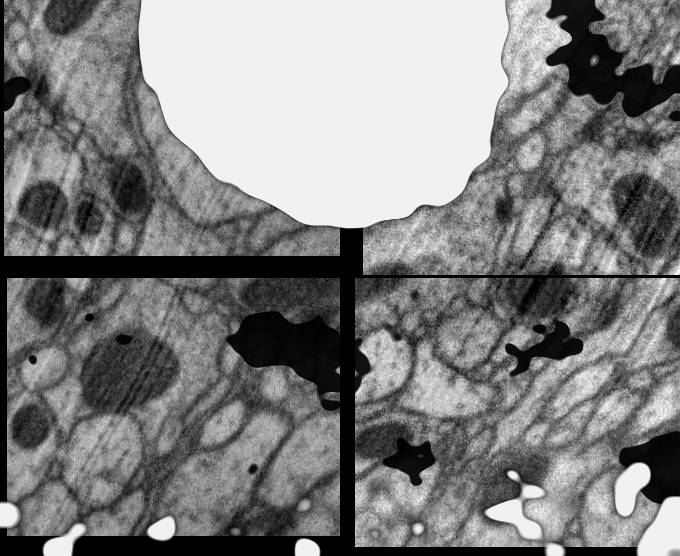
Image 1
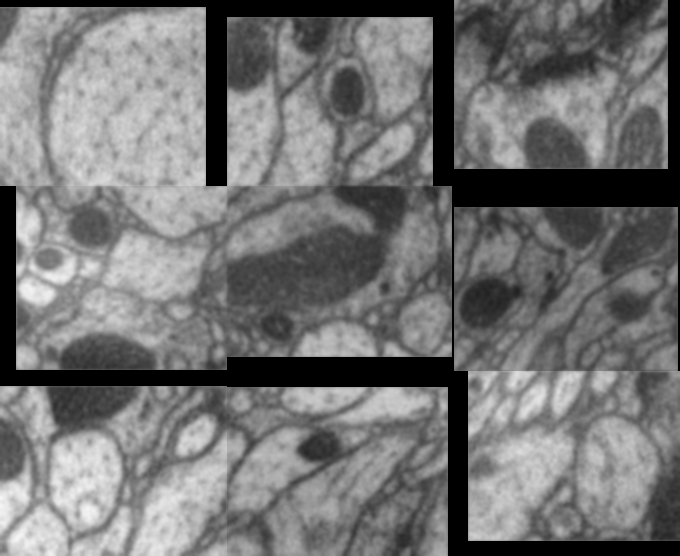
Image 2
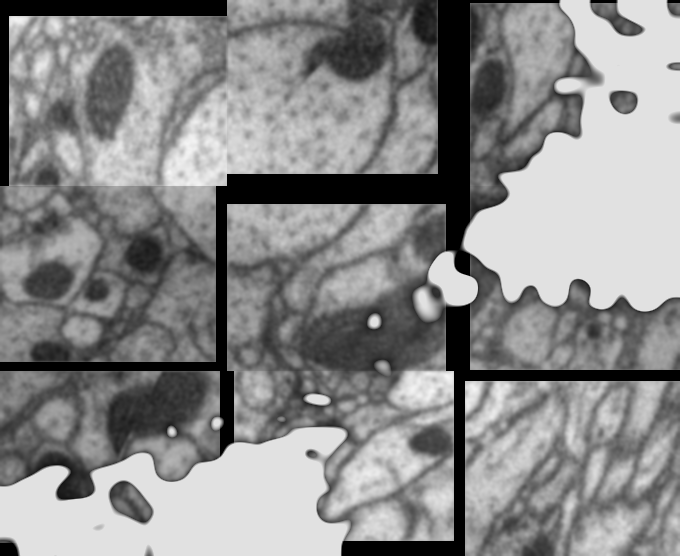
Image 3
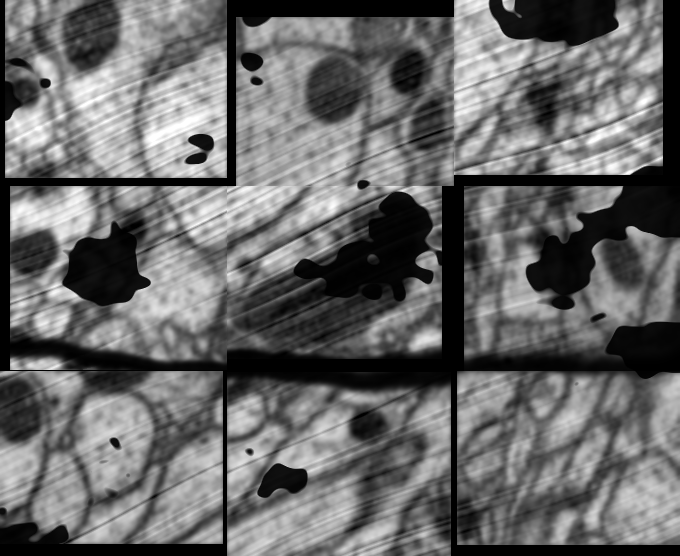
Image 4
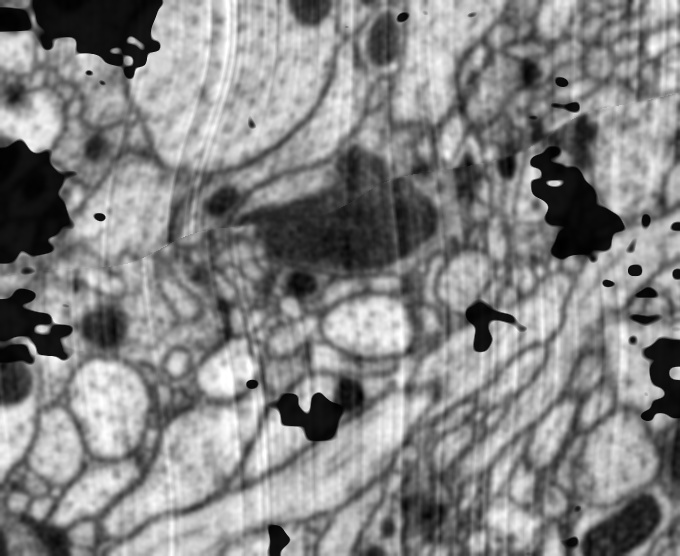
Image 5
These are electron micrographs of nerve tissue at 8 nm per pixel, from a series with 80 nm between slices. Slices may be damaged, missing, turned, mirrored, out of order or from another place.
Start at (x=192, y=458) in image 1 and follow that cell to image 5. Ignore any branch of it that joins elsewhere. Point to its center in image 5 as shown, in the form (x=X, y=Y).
(x=202, y=446)

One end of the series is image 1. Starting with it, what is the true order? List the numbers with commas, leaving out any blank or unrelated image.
1, 2, 3, 4, 5

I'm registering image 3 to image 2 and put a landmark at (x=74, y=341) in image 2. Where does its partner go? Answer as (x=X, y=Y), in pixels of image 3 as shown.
(x=123, y=385)

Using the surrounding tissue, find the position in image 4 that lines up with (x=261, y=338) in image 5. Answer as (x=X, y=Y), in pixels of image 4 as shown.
(x=278, y=390)

